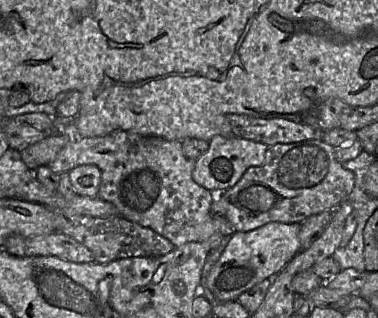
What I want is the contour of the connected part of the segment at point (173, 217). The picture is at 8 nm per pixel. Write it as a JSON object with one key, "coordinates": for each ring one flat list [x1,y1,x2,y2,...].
{"coordinates":[[115,130,103,136,75,136,48,164,54,173,62,174,76,166,93,164,101,171,98,198,112,203,118,215,129,221,150,228,167,238,177,247,188,242,208,242,211,249,218,249,225,237,216,230,216,219,212,214,213,192,197,184,192,176,196,160,187,158,182,151,182,142,157,136,141,135,125,130]]}

